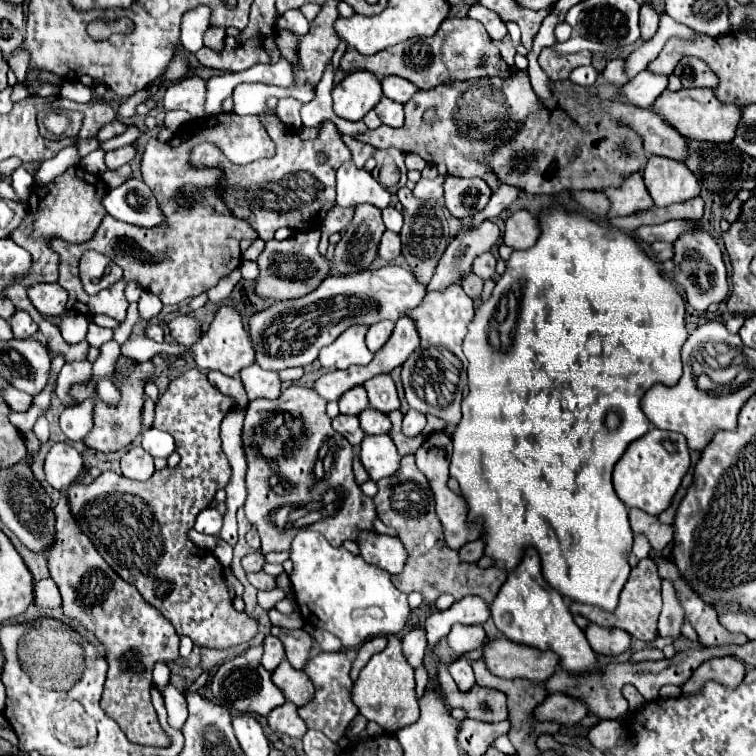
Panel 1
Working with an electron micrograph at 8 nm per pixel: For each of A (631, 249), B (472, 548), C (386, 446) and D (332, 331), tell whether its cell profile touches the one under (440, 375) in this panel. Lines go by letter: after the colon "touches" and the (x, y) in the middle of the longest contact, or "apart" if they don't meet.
A: touches (467, 366)
B: apart
C: apart
D: touches (417, 305)

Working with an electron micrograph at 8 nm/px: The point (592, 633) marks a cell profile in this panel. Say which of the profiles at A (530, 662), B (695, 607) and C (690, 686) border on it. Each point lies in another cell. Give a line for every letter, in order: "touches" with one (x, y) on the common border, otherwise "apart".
A: apart
B: apart
C: apart

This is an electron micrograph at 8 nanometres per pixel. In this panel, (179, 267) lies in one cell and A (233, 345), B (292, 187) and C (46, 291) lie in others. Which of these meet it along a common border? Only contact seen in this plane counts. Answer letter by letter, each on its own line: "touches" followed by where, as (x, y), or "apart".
A: apart
B: touches (220, 191)
C: touches (67, 292)

